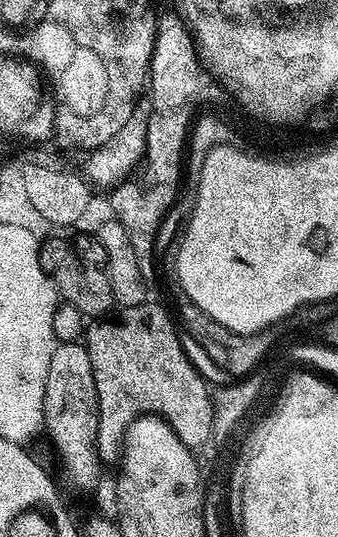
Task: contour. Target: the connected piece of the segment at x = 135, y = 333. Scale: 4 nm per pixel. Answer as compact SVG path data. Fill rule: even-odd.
M147 303L119 308L113 315L86 326L84 344L88 359L92 359L92 379L96 379L98 396L96 447L98 458L104 463L119 460L128 427L138 417L153 415L167 421L192 451L200 447L209 433L209 407L213 399L206 393L205 379L190 362L174 330L175 318L171 317L160 306Z

